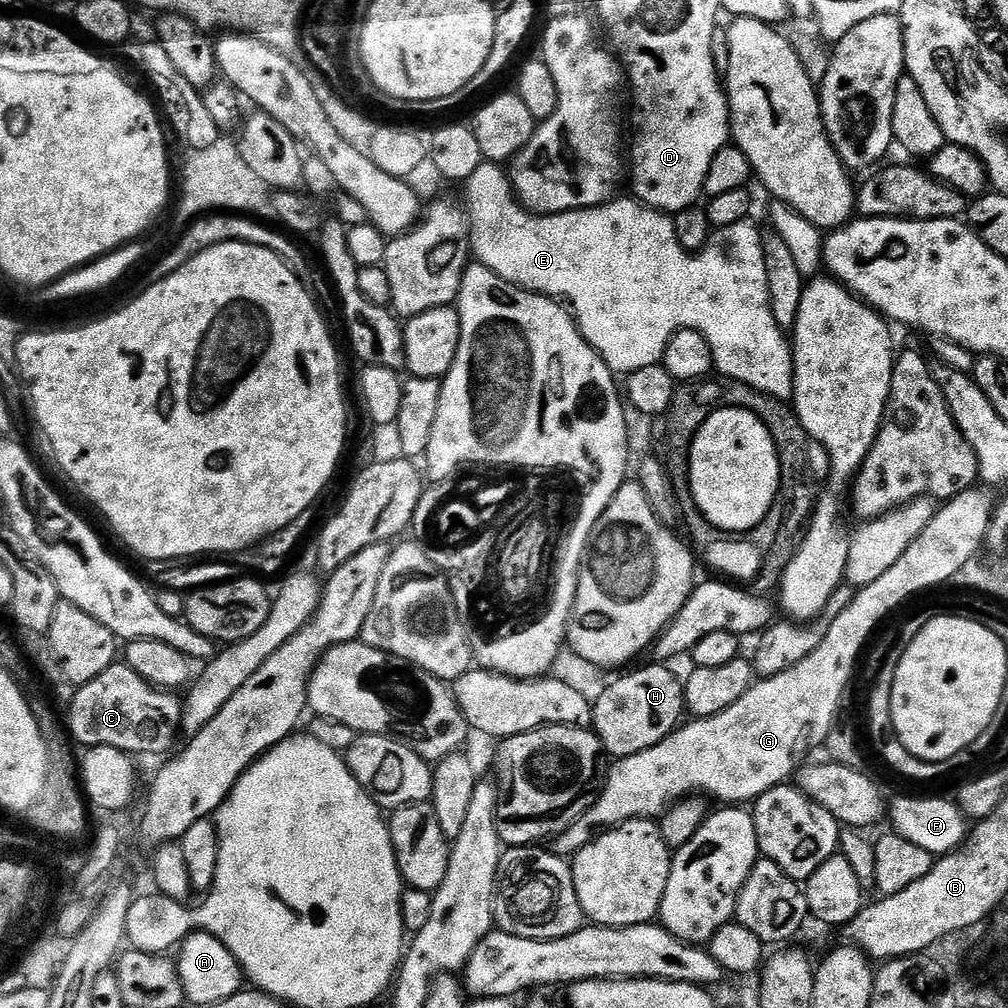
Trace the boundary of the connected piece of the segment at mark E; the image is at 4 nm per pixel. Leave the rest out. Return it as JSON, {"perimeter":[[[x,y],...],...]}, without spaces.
{"perimeter":[[[482,162],[478,170],[466,181],[466,188],[472,195],[472,212],[470,208],[470,248],[475,259],[486,265],[494,274],[498,274],[506,282],[514,286],[524,288],[527,292],[536,292],[540,296],[550,296],[553,298],[563,298],[570,309],[576,326],[584,335],[587,344],[600,354],[600,357],[608,363],[608,367],[616,374],[627,374],[634,370],[642,370],[642,366],[654,366],[664,359],[664,351],[668,345],[669,338],[675,332],[681,332],[684,328],[693,328],[710,342],[712,351],[712,362],[715,371],[721,377],[738,382],[746,382],[754,390],[762,390],[768,396],[773,396],[785,402],[792,400],[792,387],[794,386],[795,374],[793,372],[793,349],[789,341],[784,341],[785,329],[779,328],[774,322],[774,314],[770,310],[770,290],[766,286],[766,258],[764,257],[764,242],[762,232],[752,225],[752,222],[735,224],[729,228],[722,228],[712,233],[712,239],[707,246],[699,249],[697,254],[693,254],[689,249],[678,242],[678,234],[674,234],[674,222],[672,216],[657,212],[655,208],[650,208],[646,204],[641,204],[635,198],[620,200],[613,198],[607,204],[600,205],[599,208],[579,208],[573,212],[563,212],[557,216],[533,216],[530,212],[525,212],[520,207],[513,191],[512,181],[509,173],[504,172],[499,163]]]}

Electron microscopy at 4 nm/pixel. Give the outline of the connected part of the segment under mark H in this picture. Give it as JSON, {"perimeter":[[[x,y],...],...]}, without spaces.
{"perimeter":[[[652,662],[649,668],[640,668],[637,672],[632,672],[629,676],[614,681],[600,697],[595,697],[592,706],[592,728],[609,757],[633,756],[662,742],[662,738],[676,731],[682,720],[680,715],[685,715],[686,712],[684,686],[681,677],[676,677],[668,668],[671,667],[660,662]]]}

